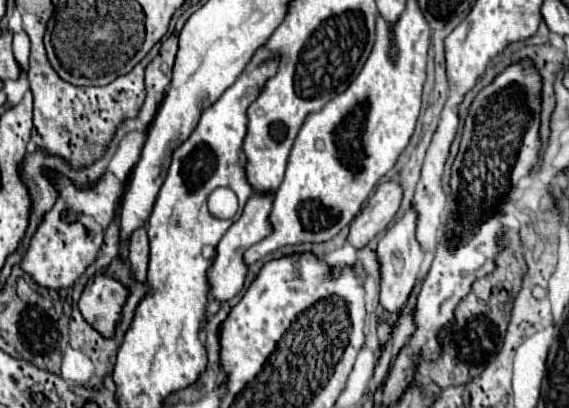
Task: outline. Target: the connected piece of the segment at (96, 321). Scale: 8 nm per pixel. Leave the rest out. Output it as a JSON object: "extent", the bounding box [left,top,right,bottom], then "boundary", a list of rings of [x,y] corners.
{"extent":[79,273,131,339],"boundary":[[[97,273],[81,293],[79,311],[87,319],[87,323],[95,331],[99,331],[99,335],[103,335],[105,339],[113,339],[129,295],[131,289],[125,287],[121,281],[105,273]]]}

